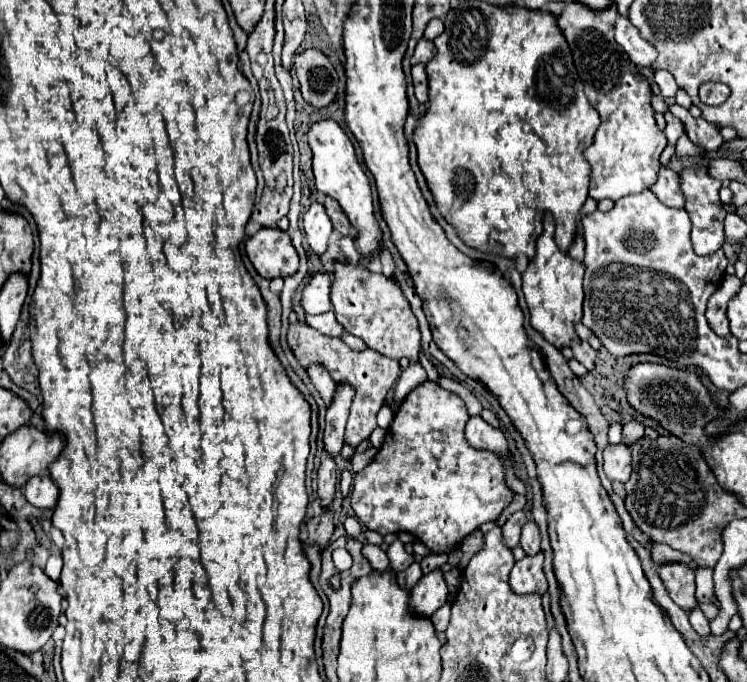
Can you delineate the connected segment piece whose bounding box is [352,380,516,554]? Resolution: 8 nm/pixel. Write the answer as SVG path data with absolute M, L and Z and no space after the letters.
M426 380L414 388L398 406L384 444L374 460L356 474L352 488L352 508L358 520L380 534L410 532L422 540L430 552L444 554L458 550L460 542L486 522L496 522L500 514L512 504L516 492L506 484L504 458L494 452L482 452L468 446L464 426L468 420L466 404L460 396L444 390L438 382Z

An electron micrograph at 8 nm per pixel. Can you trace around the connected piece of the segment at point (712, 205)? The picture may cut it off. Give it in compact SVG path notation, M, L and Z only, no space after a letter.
M690 168L684 170L680 174L680 182L682 182L682 190L686 192L686 206L684 210L690 214L692 220L692 244L694 244L694 252L700 256L712 254L718 248L722 248L724 244L724 216L726 210L722 208L722 202L718 200L718 190L720 190L720 180L714 180L712 176L708 176L708 172L704 168Z

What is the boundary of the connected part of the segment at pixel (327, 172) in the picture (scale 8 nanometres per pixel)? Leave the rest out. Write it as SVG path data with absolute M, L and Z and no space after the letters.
M320 120L314 122L308 130L308 144L312 150L312 168L314 168L314 178L316 178L316 188L324 192L326 196L332 196L334 200L340 202L342 210L350 218L352 226L358 230L358 240L356 246L362 254L372 256L372 252L378 250L378 242L382 238L382 232L376 224L374 218L374 206L372 206L372 194L370 194L370 180L364 174L356 152L354 144L350 142L348 134L342 130L342 126L332 120Z

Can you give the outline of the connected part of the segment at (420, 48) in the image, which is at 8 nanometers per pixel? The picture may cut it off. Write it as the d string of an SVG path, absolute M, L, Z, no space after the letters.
M422 38L418 44L416 44L416 50L414 50L414 56L412 56L412 64L428 64L432 58L436 56L436 46Z

